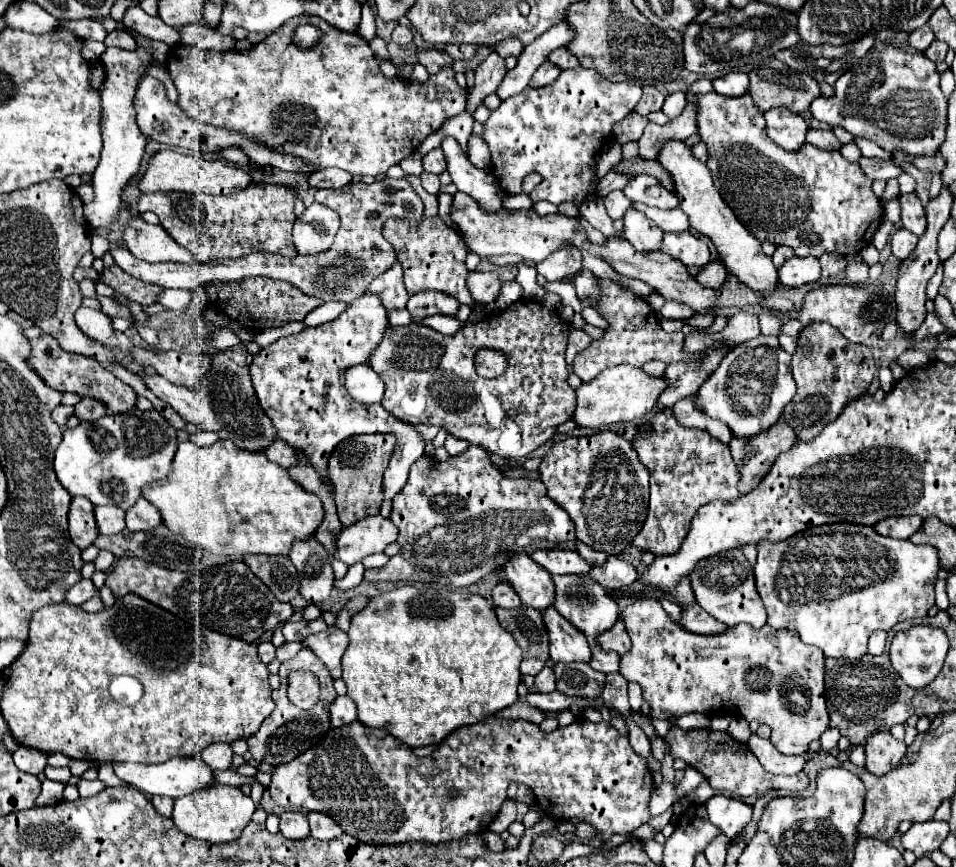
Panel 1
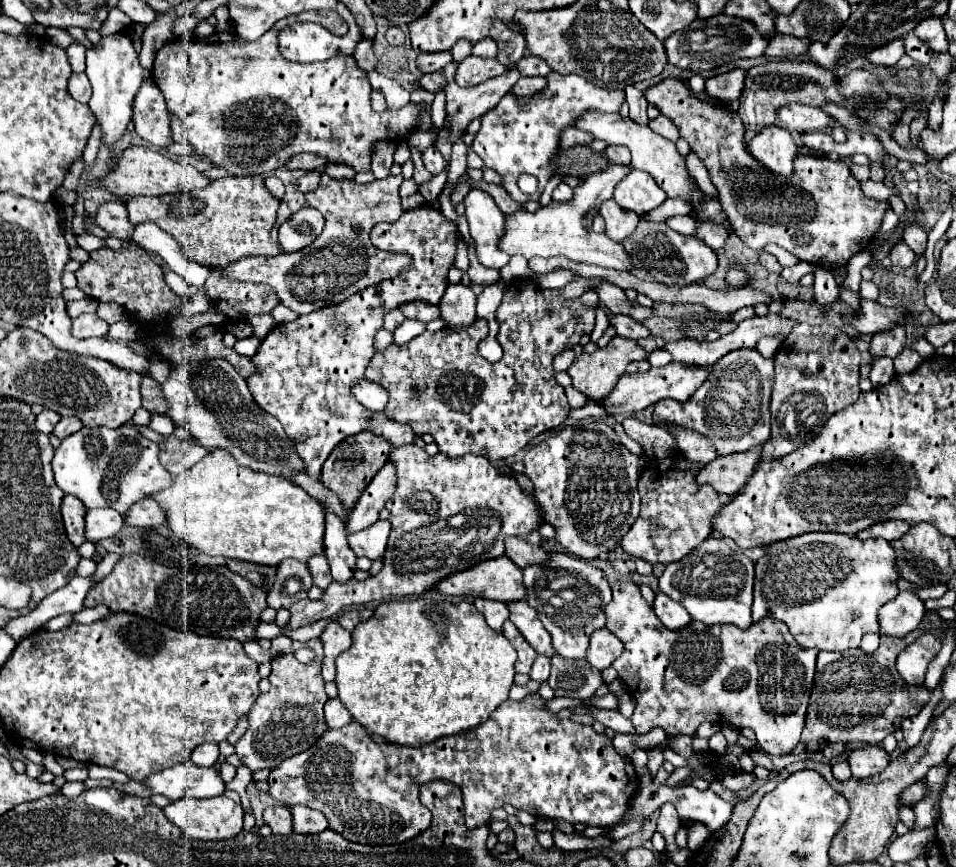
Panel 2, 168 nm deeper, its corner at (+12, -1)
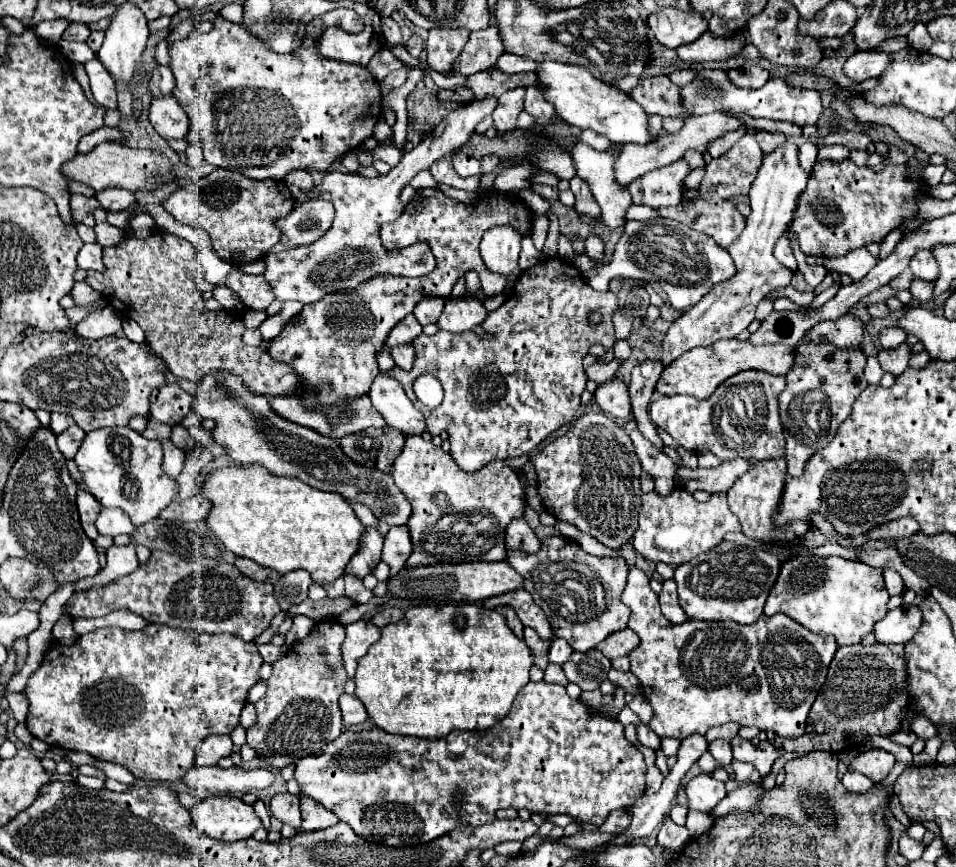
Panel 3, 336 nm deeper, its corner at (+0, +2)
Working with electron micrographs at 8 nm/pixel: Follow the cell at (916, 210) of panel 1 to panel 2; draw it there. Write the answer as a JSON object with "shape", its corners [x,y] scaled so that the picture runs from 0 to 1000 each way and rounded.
{"shape":[[[951,260],[947,266],[945,266],[945,278],[959,292],[959,294],[965,294],[968,287],[970,287],[970,269],[959,260]]]}

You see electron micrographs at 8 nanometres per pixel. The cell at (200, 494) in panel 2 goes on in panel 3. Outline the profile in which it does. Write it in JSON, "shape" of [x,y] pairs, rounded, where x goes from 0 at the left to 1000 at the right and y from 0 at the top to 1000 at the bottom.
{"shape":[[[273,535],[229,540],[212,554],[208,570],[217,572],[217,577],[223,579],[223,586],[217,593],[217,609],[225,616],[225,621],[233,625],[240,637],[260,644],[277,655],[290,657],[292,662],[317,655],[332,674],[348,671],[361,660],[361,651],[373,637],[376,621],[380,616],[380,604],[371,597],[367,584],[359,577],[359,572],[325,563],[311,551],[286,549]]]}

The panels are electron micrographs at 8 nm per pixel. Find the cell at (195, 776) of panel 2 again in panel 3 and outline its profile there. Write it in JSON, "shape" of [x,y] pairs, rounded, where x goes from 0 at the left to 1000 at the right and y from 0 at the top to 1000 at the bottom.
{"shape":[[[202,884],[194,890],[191,902],[198,909],[214,909],[223,916],[248,916],[263,909],[279,909],[286,902],[286,893],[281,888],[252,888],[229,886],[229,884]]]}

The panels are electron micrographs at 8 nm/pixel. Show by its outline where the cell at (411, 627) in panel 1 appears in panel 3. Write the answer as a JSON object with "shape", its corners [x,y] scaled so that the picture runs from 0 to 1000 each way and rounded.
{"shape":[[[468,694],[459,701],[432,699],[424,706],[422,715],[401,722],[396,740],[392,740],[386,747],[386,752],[380,759],[376,759],[376,768],[373,768],[373,777],[371,777],[371,789],[373,789],[371,803],[382,812],[384,824],[394,835],[394,840],[399,840],[407,847],[434,849],[434,851],[465,851],[472,842],[509,842],[516,835],[520,835],[522,830],[526,830],[532,824],[535,812],[537,812],[539,803],[543,800],[543,796],[553,787],[555,766],[558,766],[558,752],[551,747],[551,743],[535,729],[526,708],[507,701],[505,694],[499,694],[499,697],[495,697],[495,694]]]}

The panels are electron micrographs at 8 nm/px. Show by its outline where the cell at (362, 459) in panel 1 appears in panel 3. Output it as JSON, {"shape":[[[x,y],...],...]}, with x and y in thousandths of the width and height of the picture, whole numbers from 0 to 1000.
{"shape":[[[409,491],[371,498],[357,505],[355,510],[359,521],[367,526],[367,531],[384,540],[392,540],[396,544],[409,542],[413,528],[422,519],[422,512],[424,512],[424,503]]]}

